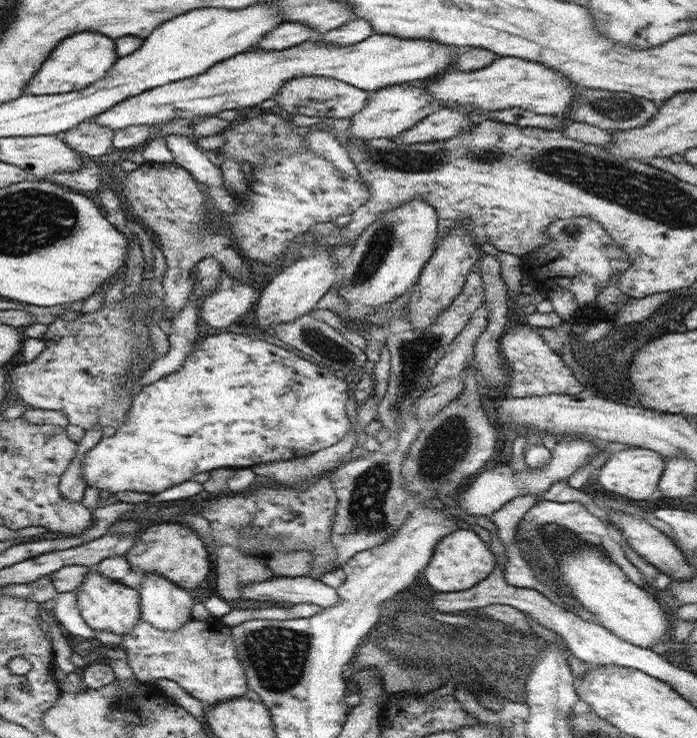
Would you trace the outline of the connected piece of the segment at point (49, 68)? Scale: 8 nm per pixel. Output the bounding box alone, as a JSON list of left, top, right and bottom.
[24,33,116,95]

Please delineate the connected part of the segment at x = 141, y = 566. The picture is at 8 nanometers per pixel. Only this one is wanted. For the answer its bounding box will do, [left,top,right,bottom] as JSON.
[125,521,210,591]

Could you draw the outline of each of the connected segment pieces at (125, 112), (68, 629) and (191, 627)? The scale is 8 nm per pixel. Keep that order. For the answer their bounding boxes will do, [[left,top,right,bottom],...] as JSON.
[[94,33,454,131],[51,590,95,639],[122,618,249,710]]

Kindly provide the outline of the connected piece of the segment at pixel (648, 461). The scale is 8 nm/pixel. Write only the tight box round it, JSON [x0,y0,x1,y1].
[599,447,666,500]

